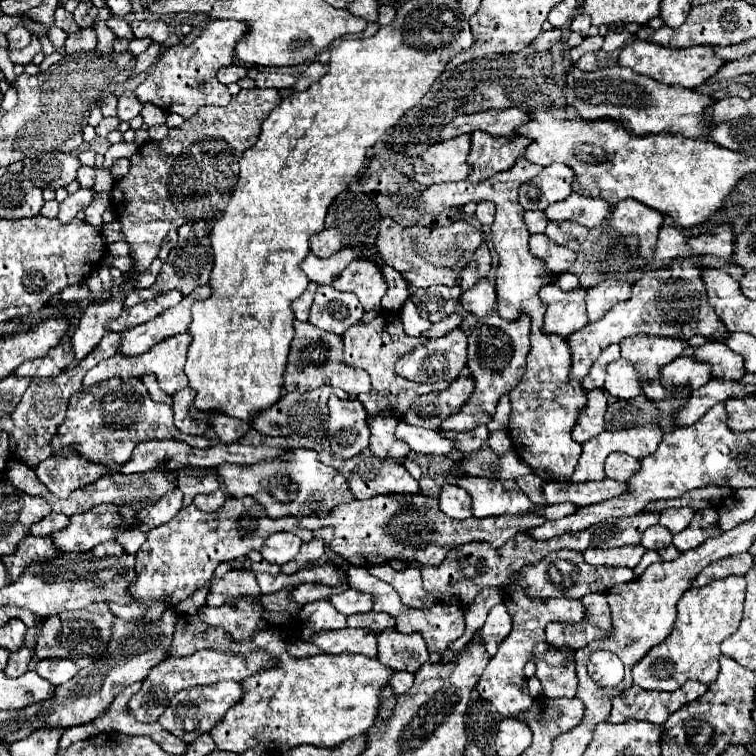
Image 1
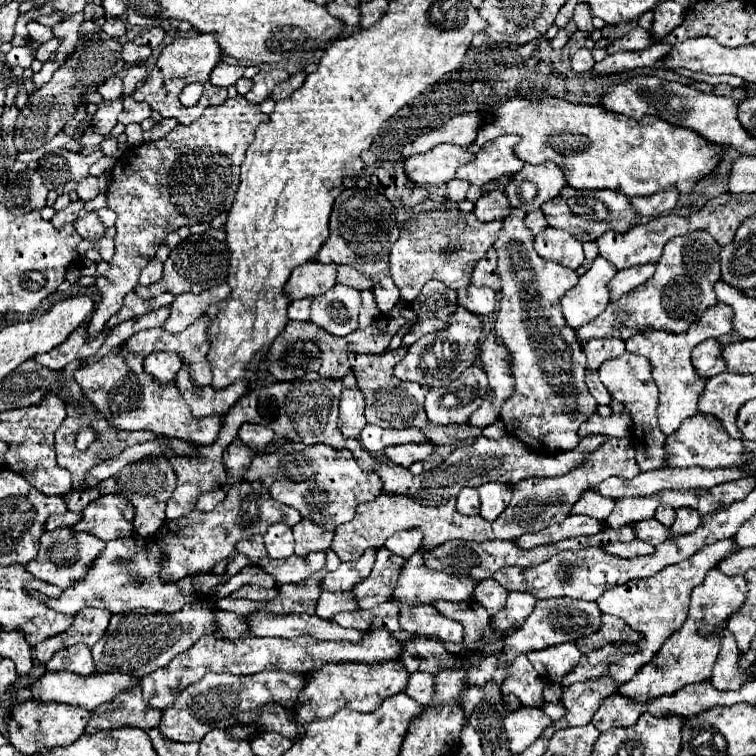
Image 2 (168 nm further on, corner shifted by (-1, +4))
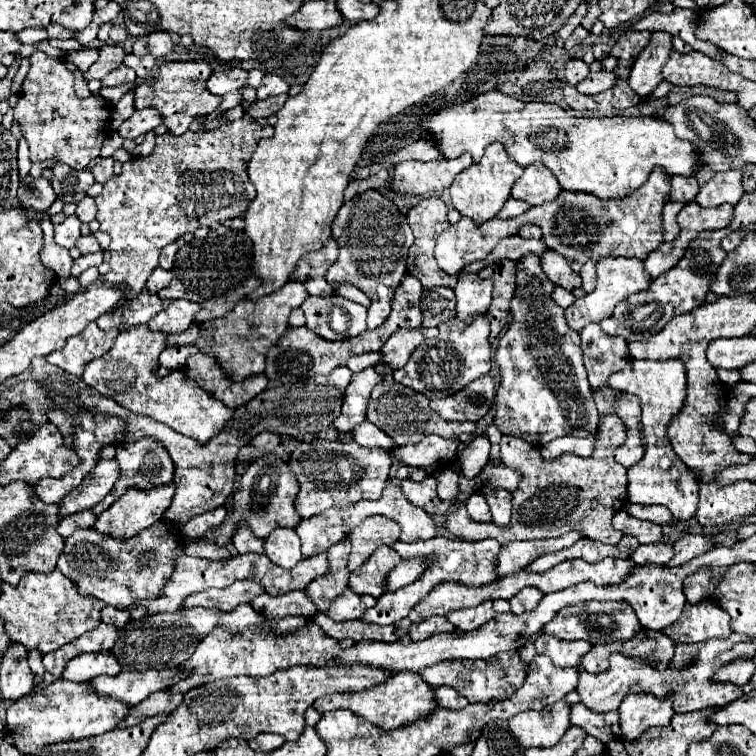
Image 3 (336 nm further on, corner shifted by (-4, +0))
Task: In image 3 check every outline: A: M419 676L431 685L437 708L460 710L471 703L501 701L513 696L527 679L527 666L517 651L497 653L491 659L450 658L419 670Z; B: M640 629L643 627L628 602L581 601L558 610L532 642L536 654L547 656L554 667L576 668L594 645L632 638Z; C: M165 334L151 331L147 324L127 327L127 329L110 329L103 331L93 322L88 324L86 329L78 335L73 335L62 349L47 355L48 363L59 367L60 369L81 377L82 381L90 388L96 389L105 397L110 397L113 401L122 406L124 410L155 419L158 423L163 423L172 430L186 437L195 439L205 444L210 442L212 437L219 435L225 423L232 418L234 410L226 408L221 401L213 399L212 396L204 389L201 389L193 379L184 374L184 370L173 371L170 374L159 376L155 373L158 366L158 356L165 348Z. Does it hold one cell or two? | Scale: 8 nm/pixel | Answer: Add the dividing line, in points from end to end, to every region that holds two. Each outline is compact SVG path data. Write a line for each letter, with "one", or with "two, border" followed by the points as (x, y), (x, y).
A: two, border (432, 688), (439, 685), (451, 686), (463, 694), (470, 703)
B: two, border (540, 633), (555, 636), (562, 640), (587, 640), (593, 645)
C: two, border (120, 330), (111, 347), (99, 357), (93, 358), (83, 368), (81, 376)

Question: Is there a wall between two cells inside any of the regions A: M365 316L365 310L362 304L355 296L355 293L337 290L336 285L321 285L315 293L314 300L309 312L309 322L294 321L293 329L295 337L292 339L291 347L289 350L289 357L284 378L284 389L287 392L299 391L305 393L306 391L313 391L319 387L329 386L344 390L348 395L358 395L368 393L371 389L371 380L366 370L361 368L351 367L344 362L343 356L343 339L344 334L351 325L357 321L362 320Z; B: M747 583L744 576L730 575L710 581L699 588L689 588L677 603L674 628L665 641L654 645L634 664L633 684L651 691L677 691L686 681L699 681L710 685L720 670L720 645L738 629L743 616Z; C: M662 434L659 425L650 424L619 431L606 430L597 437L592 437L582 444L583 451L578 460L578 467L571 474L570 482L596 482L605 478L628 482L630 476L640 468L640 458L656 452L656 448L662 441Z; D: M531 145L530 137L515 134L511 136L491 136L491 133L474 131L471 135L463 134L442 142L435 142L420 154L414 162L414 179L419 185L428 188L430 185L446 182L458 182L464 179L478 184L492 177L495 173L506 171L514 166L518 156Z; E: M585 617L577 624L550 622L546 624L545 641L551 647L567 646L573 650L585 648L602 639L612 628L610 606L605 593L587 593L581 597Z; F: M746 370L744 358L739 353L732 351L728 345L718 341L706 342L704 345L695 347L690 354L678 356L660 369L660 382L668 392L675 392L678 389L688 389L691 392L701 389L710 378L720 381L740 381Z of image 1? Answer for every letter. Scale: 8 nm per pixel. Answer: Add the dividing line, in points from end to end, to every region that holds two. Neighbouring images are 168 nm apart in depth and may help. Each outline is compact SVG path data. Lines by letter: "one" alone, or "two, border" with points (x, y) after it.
A: two, border (309, 322), (323, 330), (341, 335)
B: one
C: two, border (638, 460), (625, 452), (613, 451), (604, 460), (603, 468), (606, 477)
D: two, border (470, 135), (470, 150), (467, 156), (470, 171), (467, 177)
E: one
F: two, border (689, 355), (696, 360), (705, 362), (710, 367), (709, 374), (711, 377)

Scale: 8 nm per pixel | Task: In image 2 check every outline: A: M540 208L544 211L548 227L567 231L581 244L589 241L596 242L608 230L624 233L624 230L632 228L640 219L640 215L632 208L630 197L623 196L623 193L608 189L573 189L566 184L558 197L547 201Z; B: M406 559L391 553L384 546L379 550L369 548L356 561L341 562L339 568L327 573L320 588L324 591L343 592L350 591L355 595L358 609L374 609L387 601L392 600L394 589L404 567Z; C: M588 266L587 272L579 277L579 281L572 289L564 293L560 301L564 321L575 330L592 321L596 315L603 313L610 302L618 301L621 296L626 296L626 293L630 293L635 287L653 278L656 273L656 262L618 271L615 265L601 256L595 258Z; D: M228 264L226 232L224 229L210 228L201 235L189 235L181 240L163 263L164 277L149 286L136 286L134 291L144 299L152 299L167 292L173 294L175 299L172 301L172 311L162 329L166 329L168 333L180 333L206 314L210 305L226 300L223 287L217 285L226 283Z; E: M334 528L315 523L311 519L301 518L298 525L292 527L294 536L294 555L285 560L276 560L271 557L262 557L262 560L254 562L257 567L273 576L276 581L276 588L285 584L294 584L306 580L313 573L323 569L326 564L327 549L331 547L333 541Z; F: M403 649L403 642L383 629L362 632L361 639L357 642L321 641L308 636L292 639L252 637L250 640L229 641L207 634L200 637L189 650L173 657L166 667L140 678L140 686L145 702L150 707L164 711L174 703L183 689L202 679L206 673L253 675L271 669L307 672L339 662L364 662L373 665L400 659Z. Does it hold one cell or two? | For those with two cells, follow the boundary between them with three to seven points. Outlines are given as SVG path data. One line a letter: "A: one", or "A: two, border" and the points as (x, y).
A: one
B: two, border (378, 550), (370, 572), (352, 590)
C: two, border (618, 271), (608, 282), (610, 301)
D: two, border (216, 287), (212, 286), (199, 293), (185, 291), (175, 296)
E: two, border (324, 552), (319, 550), (305, 555), (294, 555)
F: one

